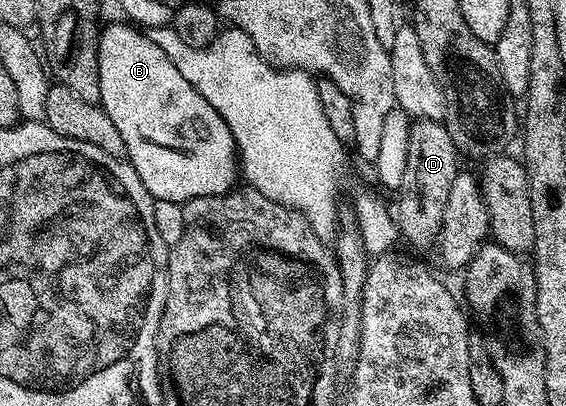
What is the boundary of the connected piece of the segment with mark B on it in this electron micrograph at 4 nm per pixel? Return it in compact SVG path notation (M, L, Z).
M130 23L111 25L99 34L99 78L103 110L113 119L121 139L125 139L126 160L137 171L141 183L155 201L186 203L194 197L212 197L236 188L241 166L235 140L218 111L169 63L165 51Z

